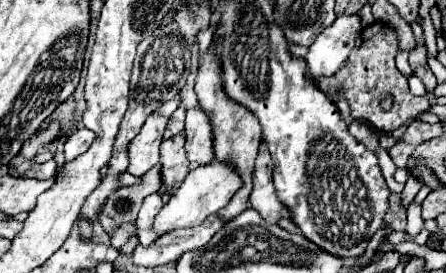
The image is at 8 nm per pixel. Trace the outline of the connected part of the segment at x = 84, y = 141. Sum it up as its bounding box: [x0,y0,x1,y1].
[65,127,95,163]

